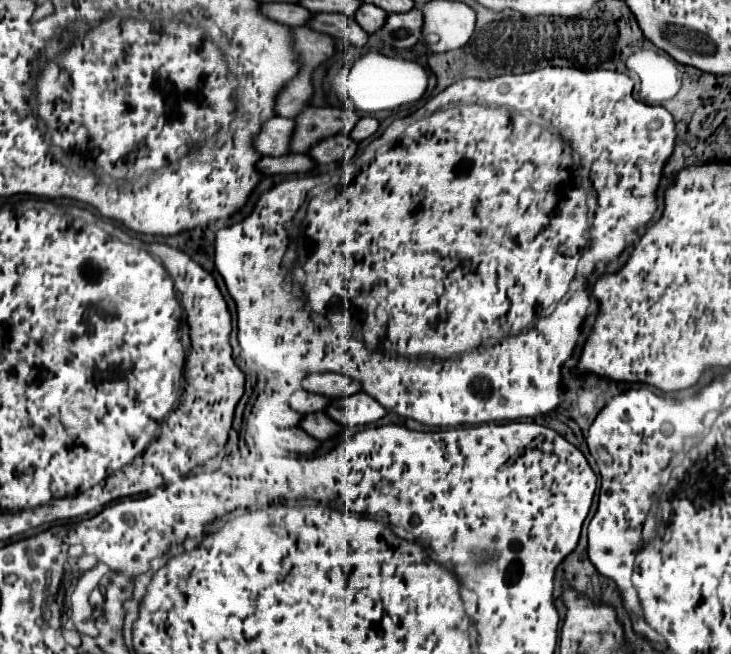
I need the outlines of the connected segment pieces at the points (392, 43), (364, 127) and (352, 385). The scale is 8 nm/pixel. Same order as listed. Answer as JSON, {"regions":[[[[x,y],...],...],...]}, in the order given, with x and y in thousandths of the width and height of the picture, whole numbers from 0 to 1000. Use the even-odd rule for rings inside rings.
{"regions":[[[[561,15],[553,21],[531,21],[528,34],[512,52],[525,64],[525,73],[561,73],[577,55],[577,21]]],[[[495,177],[495,180],[490,183],[490,190],[484,193],[484,199],[479,202],[479,208],[482,208],[487,217],[492,217],[492,214],[509,208],[509,205],[514,202],[514,196],[517,196],[517,183],[514,183],[514,180],[509,180],[509,177]]],[[[440,569],[440,572],[424,572],[413,581],[413,593],[430,602],[440,602],[449,609],[468,609],[482,606],[492,599],[492,587],[487,587],[482,578],[462,572],[462,569]]]]}

